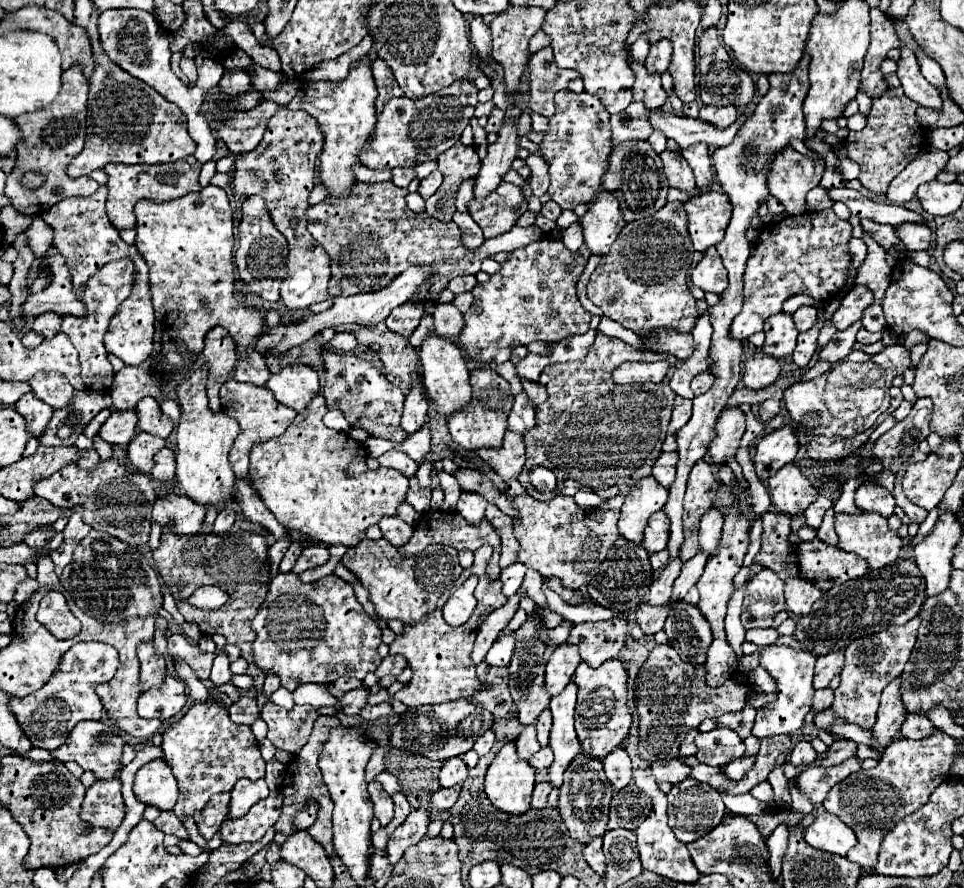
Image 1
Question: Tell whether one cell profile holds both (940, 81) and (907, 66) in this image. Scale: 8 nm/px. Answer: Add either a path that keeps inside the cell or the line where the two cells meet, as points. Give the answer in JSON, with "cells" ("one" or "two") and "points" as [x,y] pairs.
{"cells":"two","points":[[915,53],[920,72],[941,93]]}

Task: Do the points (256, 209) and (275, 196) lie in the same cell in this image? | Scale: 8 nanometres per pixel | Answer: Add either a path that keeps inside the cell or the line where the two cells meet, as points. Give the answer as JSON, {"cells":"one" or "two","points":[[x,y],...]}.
{"cells":"two","points":[[244,198],[253,195],[261,196],[265,200],[266,208],[270,213],[274,226],[287,240],[287,274],[280,285]]}

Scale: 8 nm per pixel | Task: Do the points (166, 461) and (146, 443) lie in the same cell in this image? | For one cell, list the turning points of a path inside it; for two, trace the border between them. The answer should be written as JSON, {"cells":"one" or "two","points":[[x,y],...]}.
{"cells":"two","points":[[149,475],[149,473],[152,471],[152,468],[154,467],[155,455],[160,450],[162,450],[162,448],[165,448],[167,446]]}

